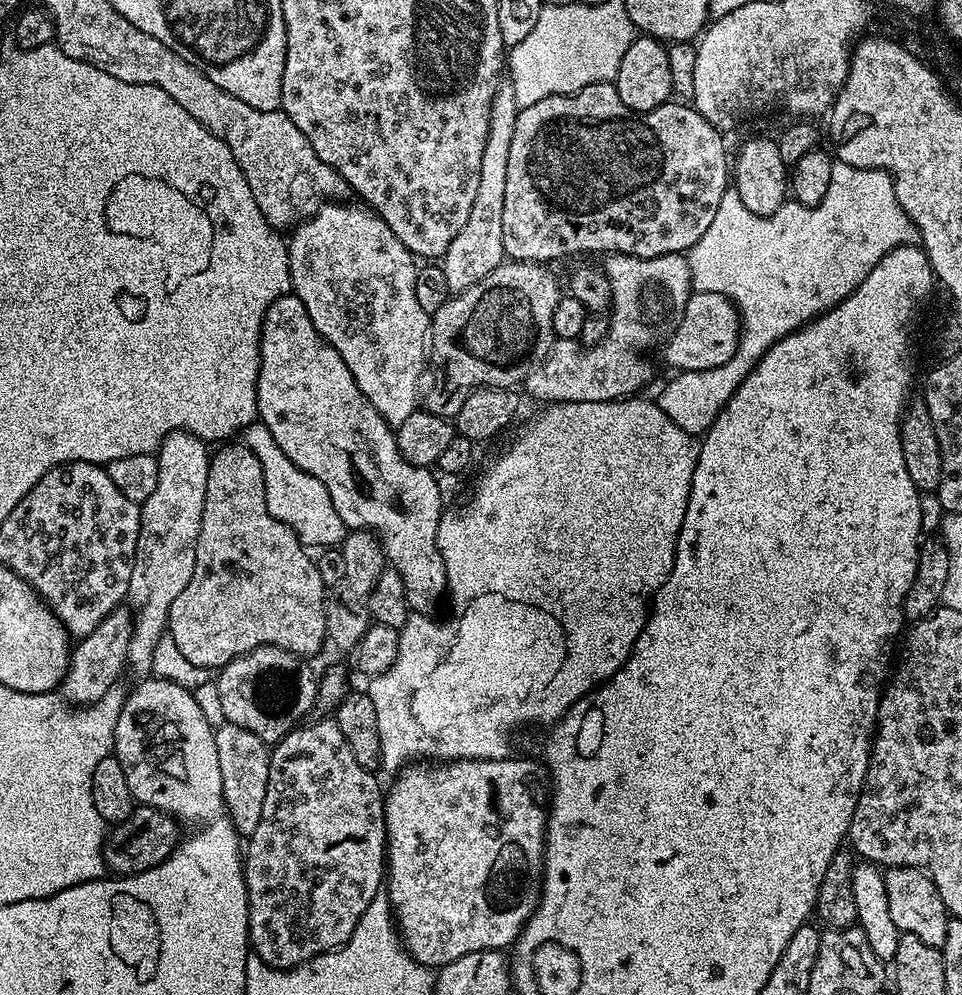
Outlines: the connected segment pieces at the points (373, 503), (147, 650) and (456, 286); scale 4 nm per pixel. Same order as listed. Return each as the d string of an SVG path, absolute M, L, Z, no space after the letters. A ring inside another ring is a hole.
M295 294L280 296L274 302L270 302L264 315L260 331L260 369L256 383L256 397L258 398L256 415L259 423L264 424L266 430L270 430L270 434L274 434L274 442L278 442L278 446L282 446L282 454L286 454L286 458L290 458L290 462L294 462L294 466L298 466L306 474L318 478L318 482L322 482L322 486L326 486L326 490L330 494L330 502L334 502L334 510L338 510L338 518L342 518L345 529L367 530L379 539L380 547L384 550L385 561L391 567L396 568L402 578L409 609L413 613L434 611L439 606L440 599L450 592L444 559L440 553L440 547L436 545L440 517L446 511L444 496L440 493L439 482L436 481L437 473L432 468L419 468L406 462L406 458L402 458L396 445L395 431L384 421L382 414L378 414L378 410L374 410L374 406L362 394L362 390L358 390L358 382L354 382L354 374L350 374L346 362L342 362L342 354L338 354L338 350L334 350L334 346L327 344L318 334L318 330L314 330L314 322L310 322L310 314L306 314L306 306L302 306L302 302Z
M186 431L171 432L160 444L155 457L158 462L158 490L154 490L154 494L150 494L150 498L146 498L146 502L140 505L136 564L130 574L127 595L136 603L127 667L131 671L133 668L140 678L147 677L152 672L152 658L157 655L161 647L160 639L165 639L166 636L170 606L174 606L174 600L186 590L186 586L190 586L190 578L194 578L198 534L202 530L202 510L206 506L210 448L205 441L199 440L194 434Z
M501 83L490 106L490 130L486 138L486 150L482 150L482 178L478 178L478 195L474 197L474 207L470 210L470 218L466 218L466 226L458 230L458 238L450 242L442 258L446 283L452 294L465 292L486 278L486 274L493 272L498 265L505 263L506 237L502 234L502 210L506 206L506 166L510 162L510 138L514 138L514 122L518 122L520 110L518 102L514 102L511 83Z

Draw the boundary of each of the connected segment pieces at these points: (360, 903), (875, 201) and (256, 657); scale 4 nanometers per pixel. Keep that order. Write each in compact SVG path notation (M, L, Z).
M328 718L328 720L322 720L308 728L298 730L288 735L276 748L275 746L269 753L271 758L270 778L267 780L266 799L263 803L262 818L258 824L258 828L252 832L249 837L246 853L244 856L244 880L247 882L247 896L248 896L248 934L250 937L251 947L254 949L255 955L260 959L265 960L271 968L294 968L297 964L303 964L304 961L312 959L313 956L320 956L322 953L336 951L342 945L347 942L352 936L354 930L357 928L358 922L361 920L362 914L369 908L372 903L379 897L377 896L378 890L382 888L384 877L386 874L386 855L387 855L387 828L385 826L384 818L384 801L386 799L384 788L380 786L376 774L367 768L358 765L357 759L354 758L354 754L351 753L350 746L347 745L346 738L342 735L342 730L338 729L335 719Z
M836 160L832 165L826 198L822 198L818 206L786 202L769 216L759 216L746 210L735 190L724 192L718 214L714 214L714 222L710 222L706 234L698 238L696 245L688 249L686 259L695 291L722 294L735 304L742 325L740 341L730 362L710 370L677 371L673 375L676 377L661 390L658 397L666 418L687 436L703 437L716 415L724 409L724 403L731 398L733 390L752 373L752 367L777 340L797 332L808 321L842 303L863 282L866 274L878 266L886 253L911 245L915 236L916 228L894 194L892 177L881 168L855 168Z
M262 645L260 648L231 660L218 672L218 694L222 694L222 714L227 723L242 726L250 734L258 734L265 742L280 740L308 711L318 704L318 676L307 668L301 657L274 646Z

